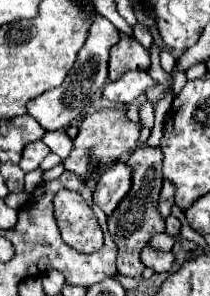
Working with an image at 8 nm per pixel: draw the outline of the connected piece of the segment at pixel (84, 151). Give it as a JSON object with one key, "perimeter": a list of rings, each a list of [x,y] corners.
{"perimeter":[[[121,105],[121,107],[107,107],[107,109],[101,109],[101,111],[95,111],[91,115],[87,115],[83,121],[81,121],[81,127],[79,127],[79,135],[75,137],[75,149],[71,151],[71,157],[67,161],[63,161],[65,169],[67,171],[73,171],[77,173],[85,183],[89,181],[95,181],[99,177],[99,171],[93,171],[89,169],[89,157],[93,157],[101,169],[113,165],[117,161],[117,157],[127,157],[135,147],[137,147],[137,139],[139,139],[139,131],[141,131],[141,123],[137,121],[131,121],[127,117],[127,105]]]}

